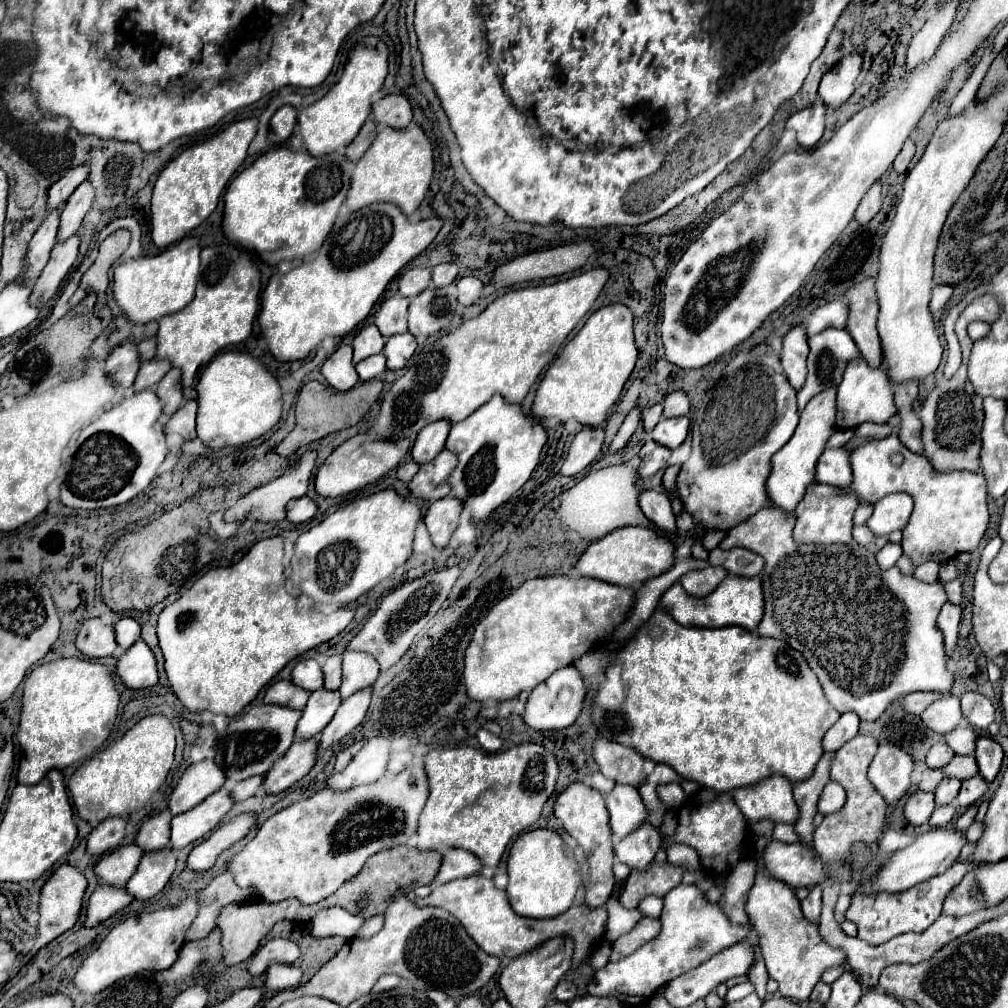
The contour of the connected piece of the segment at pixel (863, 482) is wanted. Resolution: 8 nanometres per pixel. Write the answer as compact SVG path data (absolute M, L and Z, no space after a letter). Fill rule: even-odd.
M897 434L883 440L871 440L851 452L853 484L851 490L865 502L877 502L893 492L907 492L915 500L913 516L903 530L903 554L911 558L913 568L923 562L947 562L961 552L977 550L989 522L985 478L967 470L935 472L923 454L907 450Z

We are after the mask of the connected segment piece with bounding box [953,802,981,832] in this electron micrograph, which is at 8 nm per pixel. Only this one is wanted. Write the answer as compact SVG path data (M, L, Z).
M981 802L973 804L971 808L967 808L967 810L965 810L965 812L963 812L963 814L957 818L957 822L955 822L953 826L955 826L957 830L963 830L963 832L965 832L965 830L967 830L967 828L973 824L973 820L975 820L975 814L977 814L977 810L979 810L979 804L981 804Z

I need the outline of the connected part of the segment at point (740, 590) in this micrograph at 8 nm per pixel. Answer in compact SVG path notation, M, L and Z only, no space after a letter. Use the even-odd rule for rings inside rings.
M727 576L707 598L691 598L685 594L683 586L675 582L667 592L663 592L659 600L659 608L673 616L675 622L683 626L699 626L699 628L725 628L725 626L741 626L745 630L755 632L763 618L763 590L761 578L741 578Z

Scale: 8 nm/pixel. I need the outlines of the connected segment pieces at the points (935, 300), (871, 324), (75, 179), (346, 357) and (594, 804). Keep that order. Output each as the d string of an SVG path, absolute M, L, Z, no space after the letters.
M935 286L935 288L933 288L931 302L929 302L929 310L931 310L931 314L939 312L939 310L949 302L951 294L953 294L953 288L951 288L951 286Z
M867 278L855 284L847 292L849 302L849 320L847 332L853 336L857 348L861 350L863 360L871 368L879 368L881 364L881 340L877 334L877 312L879 298L875 290L875 278Z
M79 166L79 168L73 168L69 170L61 180L57 180L51 188L49 188L49 200L47 200L47 212L55 210L55 208L61 208L69 196L75 192L75 188L85 182L87 178L87 166Z
M343 344L321 366L321 374L325 376L325 380L331 384L331 388L339 392L351 390L357 384L357 372L351 362L351 356L353 356L353 348Z
M577 782L577 784L571 784L565 792L559 794L557 802L555 802L555 816L557 820L561 820L565 832L569 832L583 848L591 848L587 852L587 862L589 862L589 876L587 876L587 882L585 882L585 896L583 896L583 904L587 908L599 908L603 906L609 896L611 896L611 890L613 890L613 860L615 860L615 854L613 854L613 842L611 842L611 828L609 828L609 820L607 820L607 808L605 808L605 798Z

